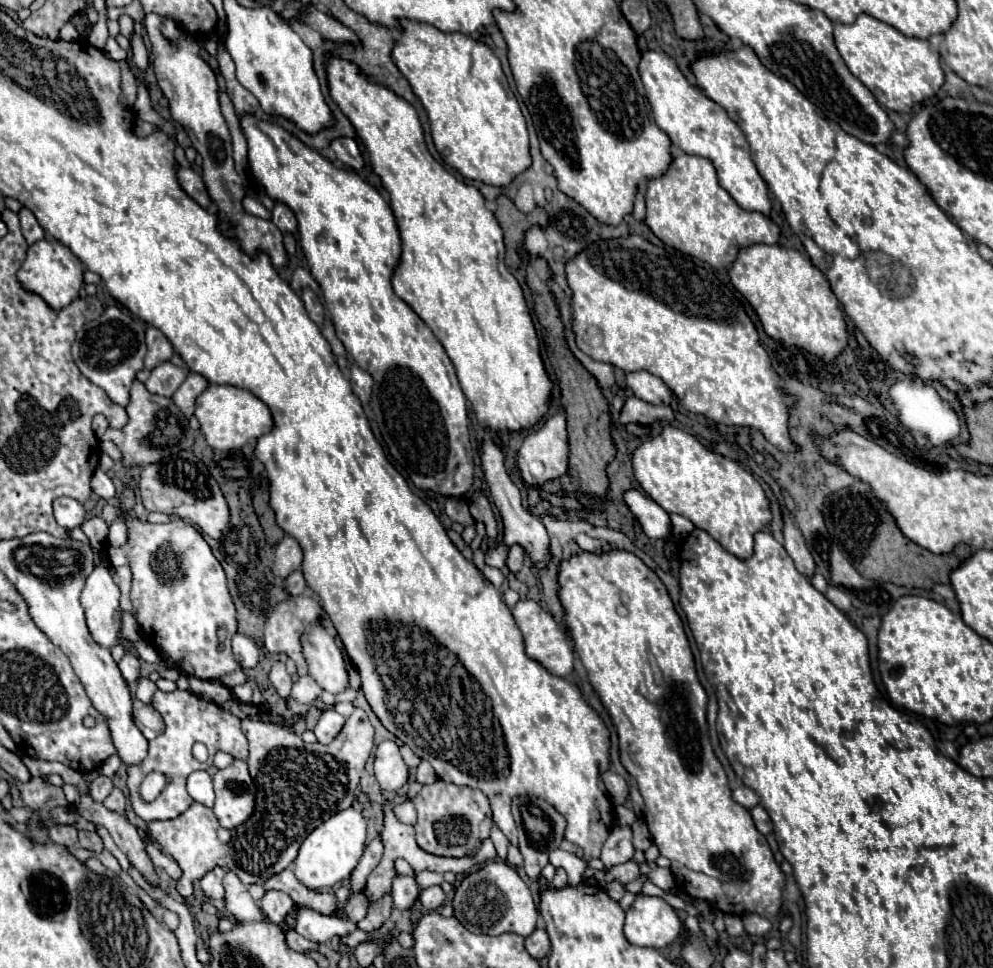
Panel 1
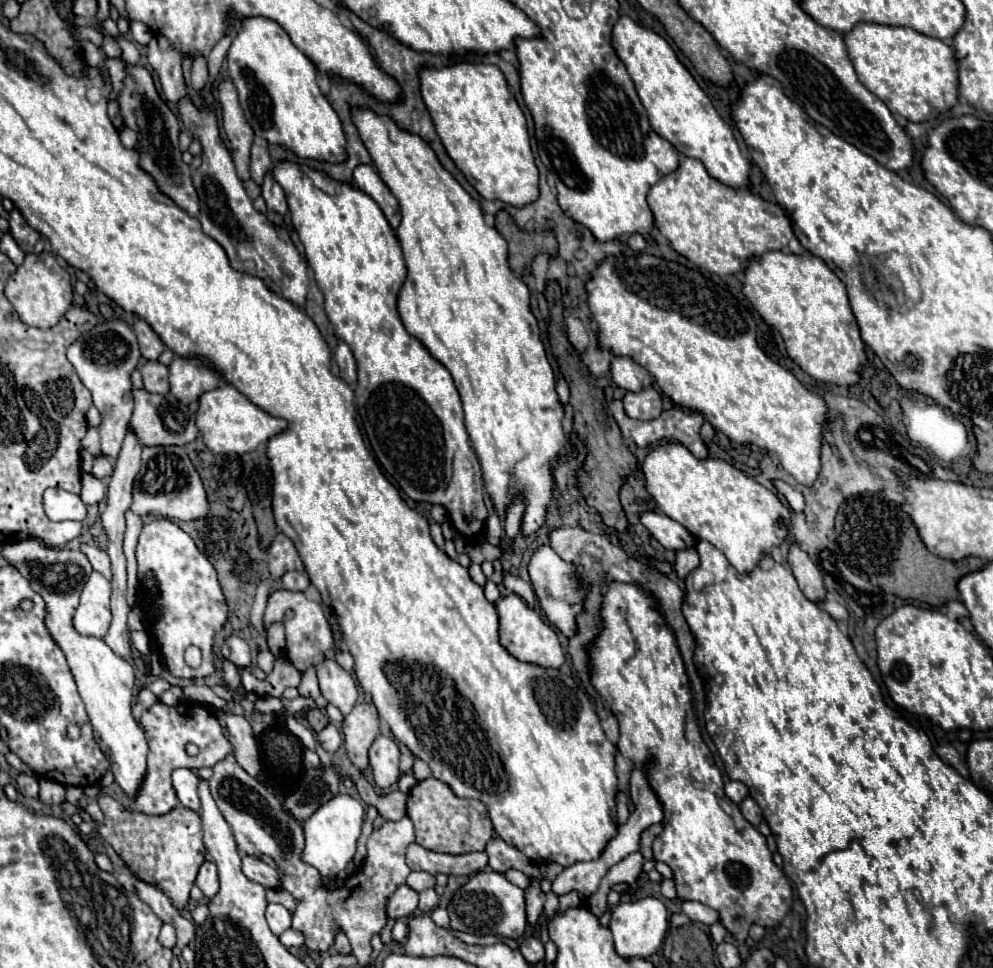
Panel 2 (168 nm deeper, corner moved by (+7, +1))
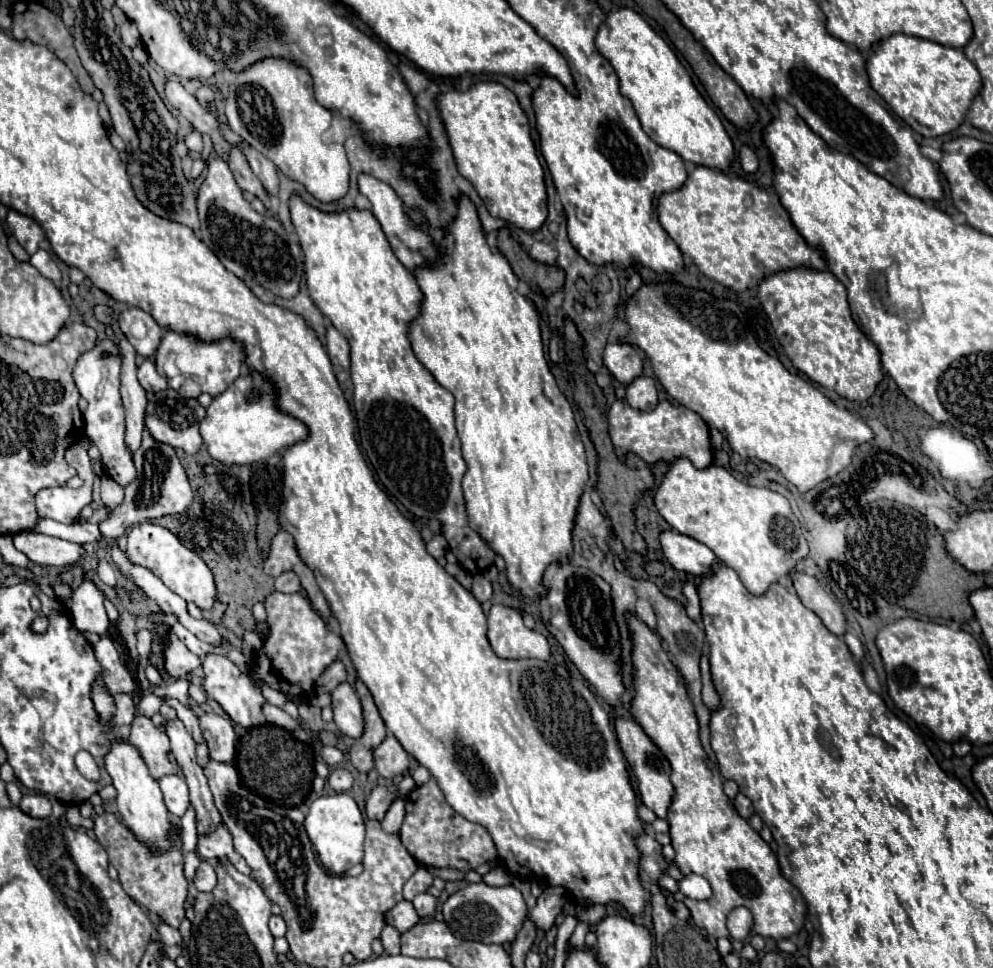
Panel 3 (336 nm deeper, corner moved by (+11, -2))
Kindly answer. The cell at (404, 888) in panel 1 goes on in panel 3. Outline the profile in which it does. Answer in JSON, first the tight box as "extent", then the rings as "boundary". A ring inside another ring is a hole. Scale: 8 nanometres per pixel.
{"extent":[386,901,418,931],"boundary":[[[400,901],[386,913],[386,923],[396,927],[398,931],[406,931],[418,923],[418,913],[414,911],[414,905],[410,901]]]}

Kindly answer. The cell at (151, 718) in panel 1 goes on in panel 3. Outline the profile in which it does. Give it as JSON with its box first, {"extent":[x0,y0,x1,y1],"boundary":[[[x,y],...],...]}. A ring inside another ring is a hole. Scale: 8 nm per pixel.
{"extent":[136,693,162,717],"boundary":[[[144,693],[140,697],[138,705],[136,705],[136,713],[138,715],[144,715],[144,717],[152,717],[152,715],[158,713],[160,705],[162,705],[162,699],[160,697],[156,697],[154,693]]]}

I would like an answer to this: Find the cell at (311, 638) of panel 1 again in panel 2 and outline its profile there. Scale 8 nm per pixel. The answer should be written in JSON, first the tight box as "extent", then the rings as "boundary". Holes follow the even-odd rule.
{"extent":[318,660,358,716],"boundary":[[[322,660],[322,664],[318,666],[318,680],[322,696],[330,704],[334,704],[344,716],[350,714],[358,698],[356,682],[350,676],[350,672],[346,672],[332,660]]]}

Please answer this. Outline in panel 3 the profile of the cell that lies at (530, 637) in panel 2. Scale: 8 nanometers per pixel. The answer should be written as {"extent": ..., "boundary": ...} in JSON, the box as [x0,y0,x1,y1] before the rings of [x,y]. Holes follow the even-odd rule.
{"extent":[488,603,550,659],"boundary":[[[494,603],[488,613],[488,641],[502,659],[550,659],[546,637],[528,629],[514,607]]]}

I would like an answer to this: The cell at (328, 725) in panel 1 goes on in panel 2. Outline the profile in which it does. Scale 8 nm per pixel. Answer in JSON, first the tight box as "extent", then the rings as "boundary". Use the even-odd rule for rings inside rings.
{"extent":[318,722,342,752],"boundary":[[[330,722],[322,732],[318,732],[318,742],[326,752],[338,752],[342,746],[342,736],[338,732],[338,728]]]}

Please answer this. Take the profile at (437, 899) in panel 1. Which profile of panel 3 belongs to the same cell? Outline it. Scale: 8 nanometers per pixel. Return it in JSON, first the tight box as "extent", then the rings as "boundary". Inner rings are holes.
{"extent":[414,893,436,917],"boundary":[[[422,893],[414,897],[414,909],[418,911],[420,917],[432,917],[436,911],[436,899],[430,893]]]}

